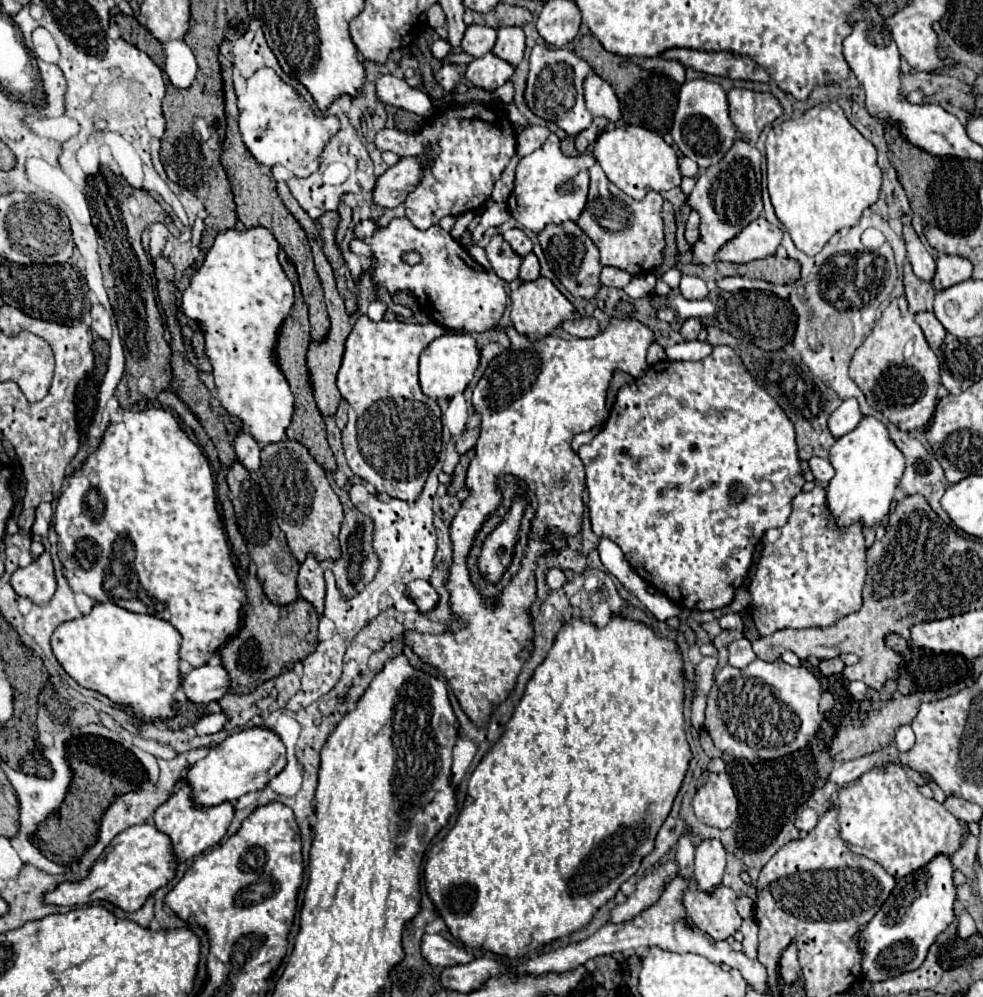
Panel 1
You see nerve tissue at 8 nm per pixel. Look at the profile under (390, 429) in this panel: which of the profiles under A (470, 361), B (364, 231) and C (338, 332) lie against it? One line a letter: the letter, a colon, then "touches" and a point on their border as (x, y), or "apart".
A: touches (418, 368)
B: touches (439, 324)
C: touches (341, 360)

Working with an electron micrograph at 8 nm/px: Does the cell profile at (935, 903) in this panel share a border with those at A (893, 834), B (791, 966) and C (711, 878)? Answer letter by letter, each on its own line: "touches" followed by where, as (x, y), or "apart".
A: touches (926, 864)
B: apart
C: apart

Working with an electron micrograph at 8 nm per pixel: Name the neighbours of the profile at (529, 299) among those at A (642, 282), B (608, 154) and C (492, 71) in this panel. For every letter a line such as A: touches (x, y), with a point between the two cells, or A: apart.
A: apart
B: apart
C: apart

